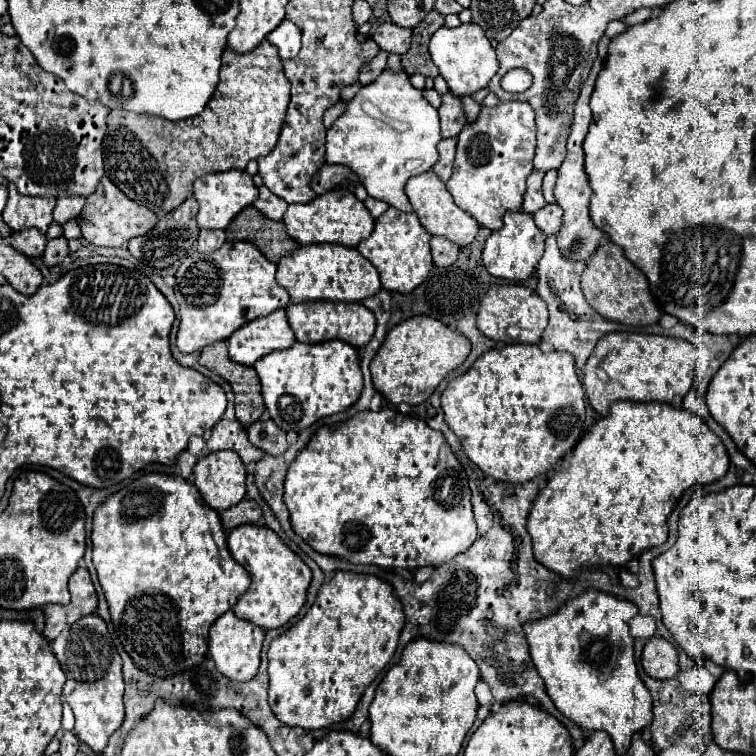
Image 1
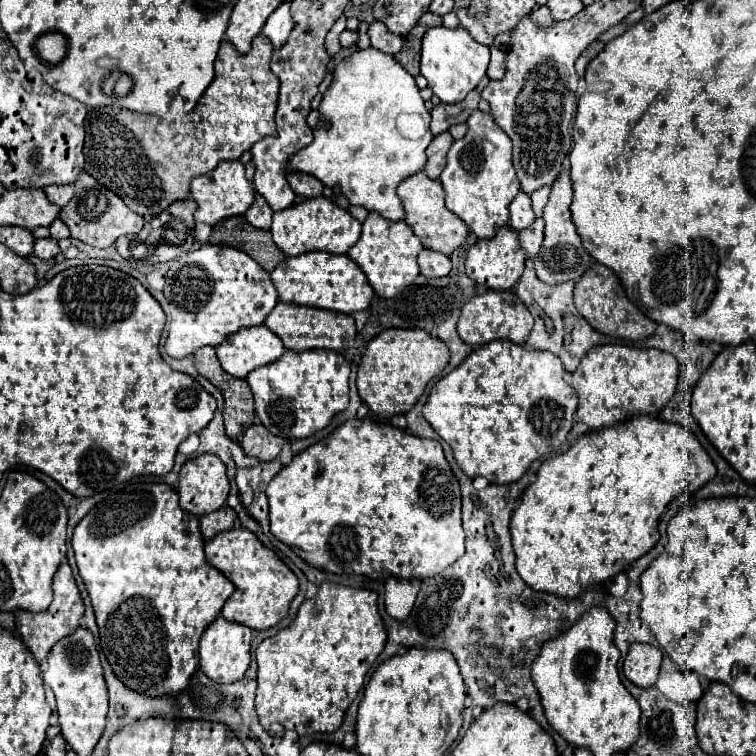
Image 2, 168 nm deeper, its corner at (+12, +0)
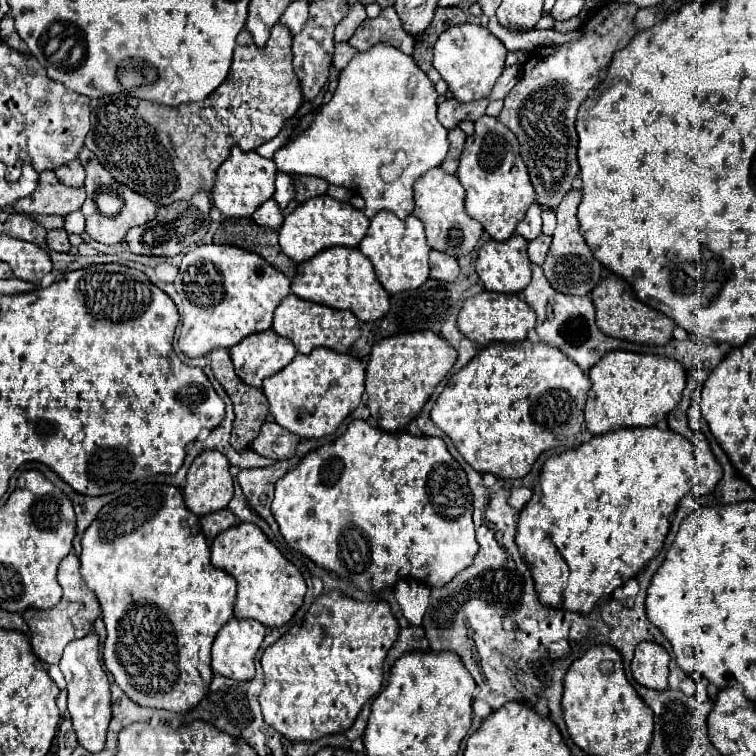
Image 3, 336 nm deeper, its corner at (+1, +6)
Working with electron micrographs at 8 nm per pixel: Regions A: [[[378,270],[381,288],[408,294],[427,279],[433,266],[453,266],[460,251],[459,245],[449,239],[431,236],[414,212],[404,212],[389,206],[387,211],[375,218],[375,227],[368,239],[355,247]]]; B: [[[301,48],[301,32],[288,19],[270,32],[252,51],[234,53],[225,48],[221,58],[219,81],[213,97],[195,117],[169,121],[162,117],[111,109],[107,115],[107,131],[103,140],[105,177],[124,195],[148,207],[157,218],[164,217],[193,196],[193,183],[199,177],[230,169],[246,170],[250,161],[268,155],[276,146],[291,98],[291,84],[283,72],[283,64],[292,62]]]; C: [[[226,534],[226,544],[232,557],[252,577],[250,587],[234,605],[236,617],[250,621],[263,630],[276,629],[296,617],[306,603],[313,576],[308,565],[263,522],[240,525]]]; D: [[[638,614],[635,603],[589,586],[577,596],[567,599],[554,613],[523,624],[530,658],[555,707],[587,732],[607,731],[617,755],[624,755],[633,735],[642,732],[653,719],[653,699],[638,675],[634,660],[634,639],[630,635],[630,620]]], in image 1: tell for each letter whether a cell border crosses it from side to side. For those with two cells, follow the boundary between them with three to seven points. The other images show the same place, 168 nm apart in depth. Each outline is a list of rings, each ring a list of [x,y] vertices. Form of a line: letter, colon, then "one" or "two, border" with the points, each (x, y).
A: two, border (431, 236), (428, 243), (433, 265)
B: two, border (266, 40), (275, 48), (278, 57), (284, 62)
C: one
D: one

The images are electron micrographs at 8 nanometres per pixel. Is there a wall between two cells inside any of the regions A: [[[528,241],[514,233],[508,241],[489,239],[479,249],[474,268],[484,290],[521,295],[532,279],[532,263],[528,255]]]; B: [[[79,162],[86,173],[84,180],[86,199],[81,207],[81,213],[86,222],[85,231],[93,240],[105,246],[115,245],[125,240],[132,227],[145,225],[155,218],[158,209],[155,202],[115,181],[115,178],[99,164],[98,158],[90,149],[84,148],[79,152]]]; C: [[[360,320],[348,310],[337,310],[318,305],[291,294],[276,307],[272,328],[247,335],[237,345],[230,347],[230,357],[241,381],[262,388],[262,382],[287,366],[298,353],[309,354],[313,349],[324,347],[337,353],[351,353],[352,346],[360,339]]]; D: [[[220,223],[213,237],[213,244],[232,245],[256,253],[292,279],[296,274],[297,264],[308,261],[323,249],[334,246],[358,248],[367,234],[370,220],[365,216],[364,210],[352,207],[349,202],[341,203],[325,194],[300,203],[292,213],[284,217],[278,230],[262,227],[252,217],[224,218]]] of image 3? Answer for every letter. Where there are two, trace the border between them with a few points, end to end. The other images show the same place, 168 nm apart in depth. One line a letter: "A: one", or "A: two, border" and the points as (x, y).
A: one
B: one
C: two, border (272, 327), (277, 333), (286, 336), (298, 352)
D: two, border (278, 230), (277, 239), (280, 248), (296, 264)

